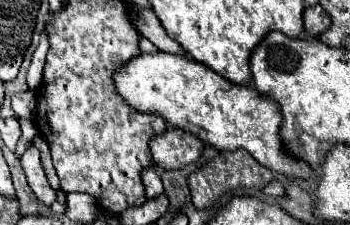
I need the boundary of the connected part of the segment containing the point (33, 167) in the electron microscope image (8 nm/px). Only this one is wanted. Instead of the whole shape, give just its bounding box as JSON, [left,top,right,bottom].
[21,147,57,205]

